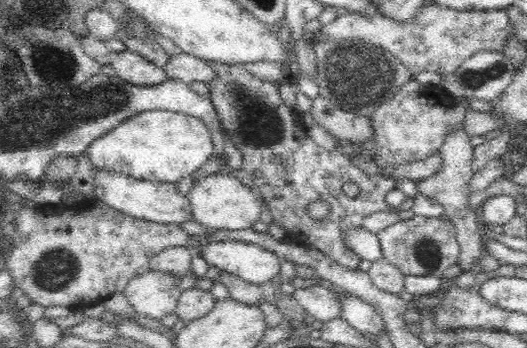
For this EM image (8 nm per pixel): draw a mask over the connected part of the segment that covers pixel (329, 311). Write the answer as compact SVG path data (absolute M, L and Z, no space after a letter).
M324 286L296 288L293 298L310 316L323 324L342 318L342 298Z

